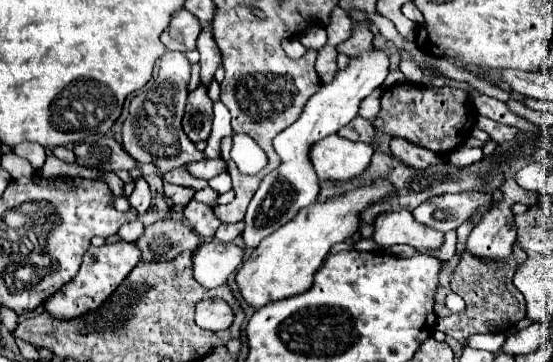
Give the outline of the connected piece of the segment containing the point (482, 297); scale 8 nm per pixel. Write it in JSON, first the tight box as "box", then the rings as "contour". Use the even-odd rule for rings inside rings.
{"box":[437,244,527,346],"contour":[[[515,244],[511,256],[505,262],[493,262],[479,258],[471,252],[463,252],[453,274],[451,274],[451,290],[465,300],[465,310],[459,314],[451,314],[449,318],[437,320],[437,330],[453,336],[461,346],[467,346],[467,338],[473,334],[487,332],[505,332],[525,318],[525,298],[513,284],[513,274],[519,264],[527,258],[527,254]]]}

